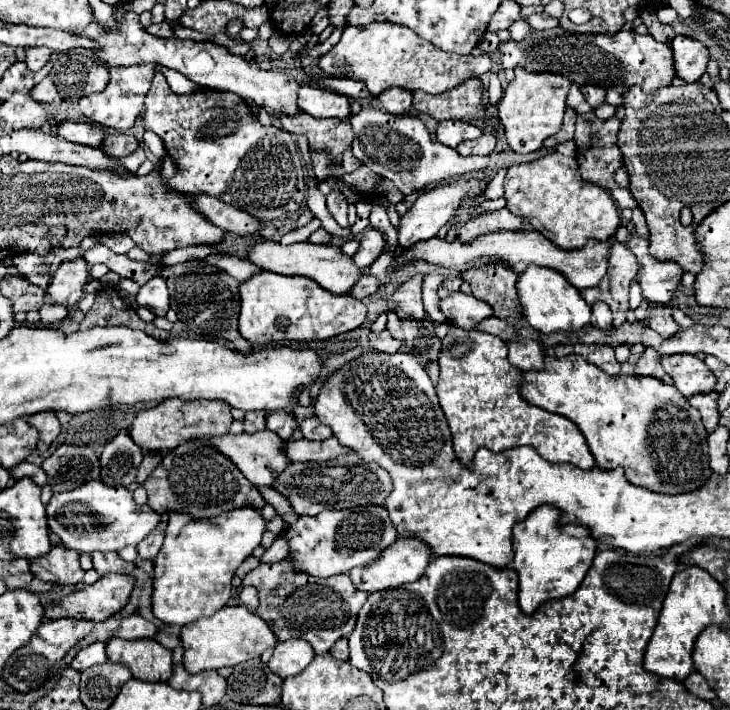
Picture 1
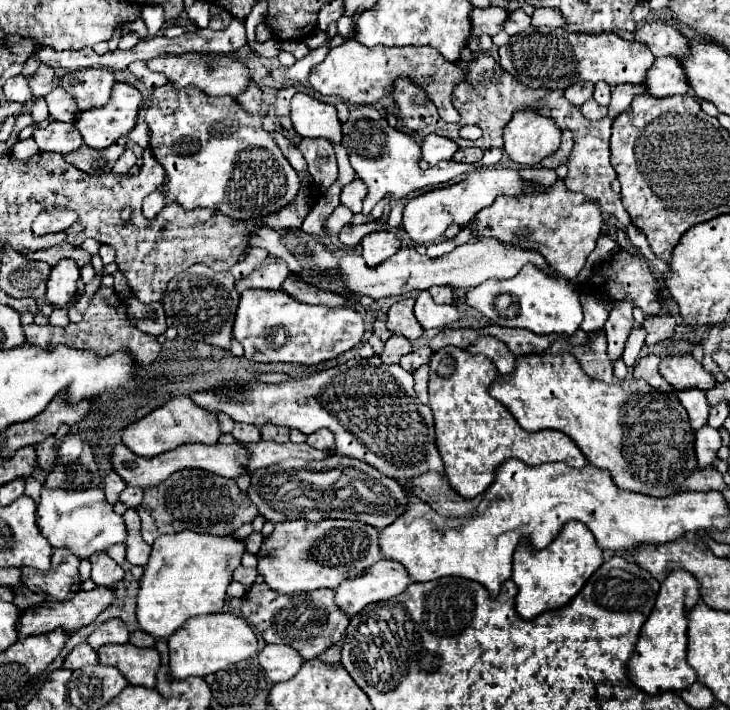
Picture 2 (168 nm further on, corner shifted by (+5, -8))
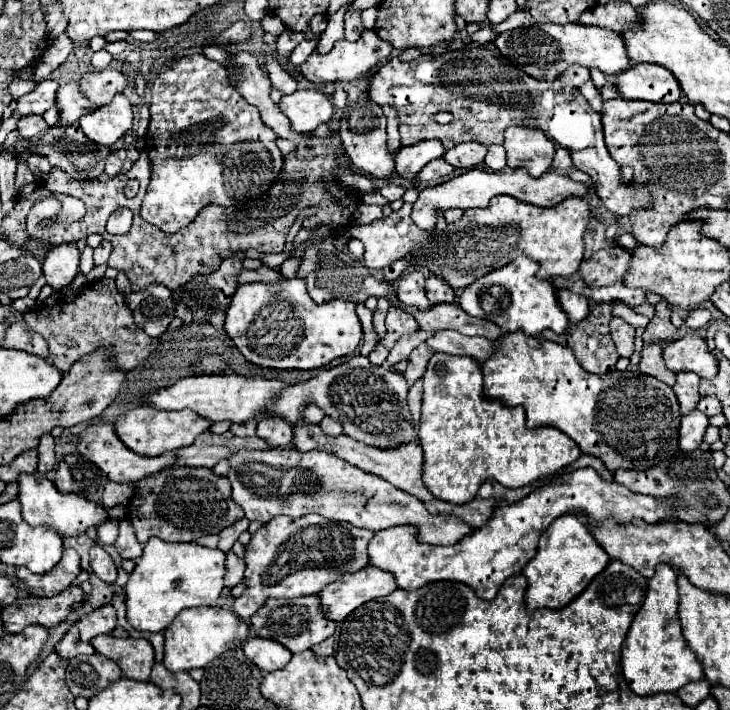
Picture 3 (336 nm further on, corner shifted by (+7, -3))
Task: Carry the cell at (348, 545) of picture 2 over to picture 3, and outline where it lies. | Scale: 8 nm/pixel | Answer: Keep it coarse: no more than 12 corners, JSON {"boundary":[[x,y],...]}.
{"boundary":[[279,515],[247,545],[249,619],[369,565],[373,533]]}

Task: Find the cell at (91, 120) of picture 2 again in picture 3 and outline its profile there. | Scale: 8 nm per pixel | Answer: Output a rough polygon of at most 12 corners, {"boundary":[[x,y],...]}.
{"boundary":[[125,93],[83,115],[93,143],[113,147],[133,127]]}

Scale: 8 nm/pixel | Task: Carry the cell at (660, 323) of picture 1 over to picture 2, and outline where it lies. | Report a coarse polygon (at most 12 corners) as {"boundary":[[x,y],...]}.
{"boundary":[[669,314],[647,316],[645,344],[673,338],[677,322]]}

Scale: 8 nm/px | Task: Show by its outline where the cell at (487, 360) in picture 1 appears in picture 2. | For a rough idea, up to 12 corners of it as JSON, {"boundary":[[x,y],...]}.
{"boundary":[[487,356],[431,358],[429,408],[449,486],[475,498],[509,458],[587,458],[557,430],[527,432],[487,390]]}

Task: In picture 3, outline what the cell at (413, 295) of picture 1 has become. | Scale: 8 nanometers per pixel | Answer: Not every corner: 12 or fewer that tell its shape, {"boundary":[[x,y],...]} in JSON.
{"boundary":[[389,307],[381,343],[391,345],[405,333],[419,329],[415,317]]}

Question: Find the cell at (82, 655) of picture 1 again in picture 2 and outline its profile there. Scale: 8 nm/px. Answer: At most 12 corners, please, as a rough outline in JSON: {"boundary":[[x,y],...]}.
{"boundary":[[87,642],[67,654],[63,668],[77,670],[97,664],[97,652]]}

